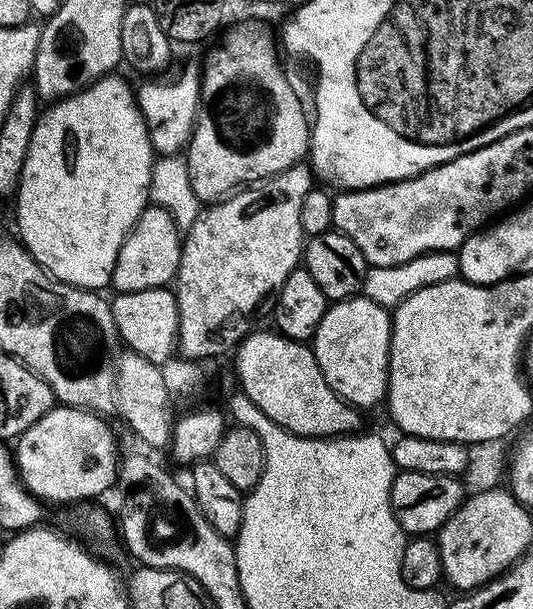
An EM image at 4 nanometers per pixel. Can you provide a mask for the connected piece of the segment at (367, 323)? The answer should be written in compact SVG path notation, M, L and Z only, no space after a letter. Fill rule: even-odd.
M365 297L340 299L327 306L312 340L312 350L328 385L346 403L365 409L386 398L390 372L390 325L392 315Z

